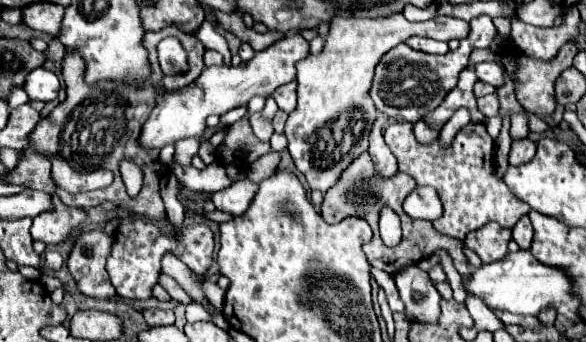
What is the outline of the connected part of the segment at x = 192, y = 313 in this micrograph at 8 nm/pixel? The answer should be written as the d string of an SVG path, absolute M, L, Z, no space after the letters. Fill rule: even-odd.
M190 303L186 307L186 319L188 321L208 321L210 319L210 313L200 305L200 303Z

